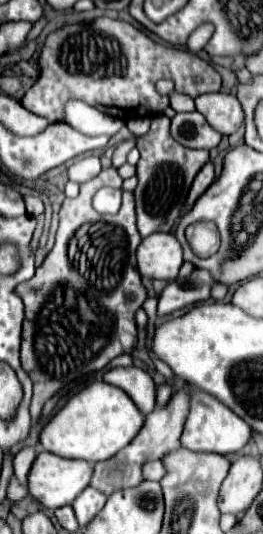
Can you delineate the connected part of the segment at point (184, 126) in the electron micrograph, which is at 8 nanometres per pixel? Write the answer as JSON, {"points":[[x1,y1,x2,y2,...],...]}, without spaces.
{"points":[[176,113,172,117,170,135,184,147,190,149,214,149,218,147,222,135,214,131,208,121,198,113]]}

